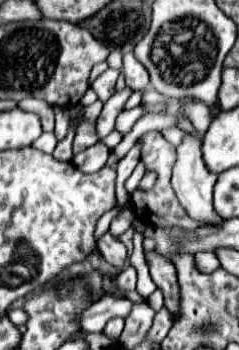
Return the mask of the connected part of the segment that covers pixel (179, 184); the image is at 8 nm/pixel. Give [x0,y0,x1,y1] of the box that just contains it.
[173,136,221,224]

